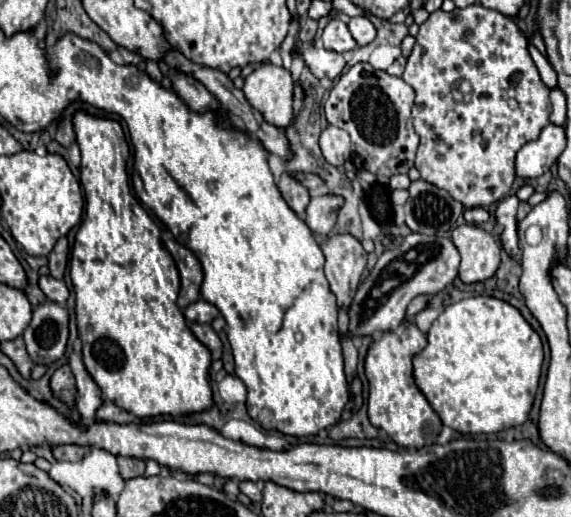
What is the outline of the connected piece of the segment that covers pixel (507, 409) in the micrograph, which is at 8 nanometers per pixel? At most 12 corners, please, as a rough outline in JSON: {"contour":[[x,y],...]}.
{"contour":[[496,297],[448,305],[414,357],[446,427],[528,419],[540,335]]}

